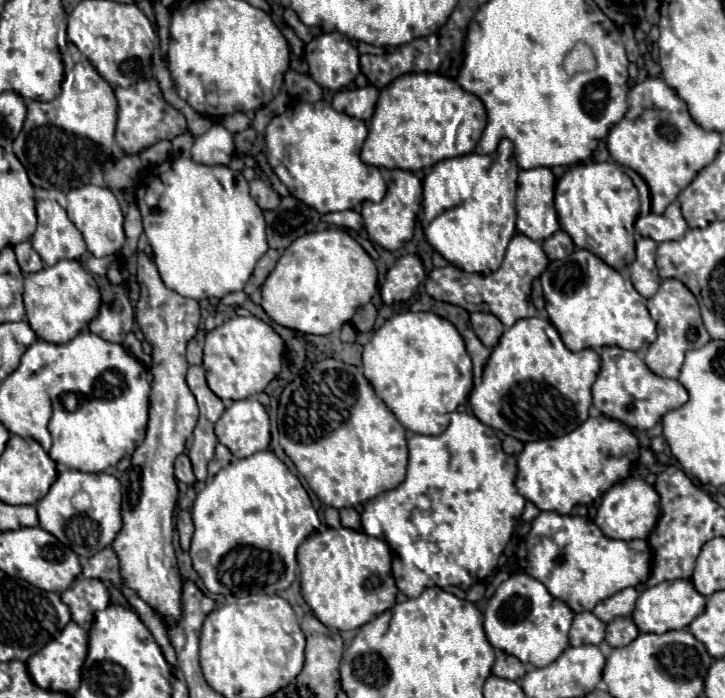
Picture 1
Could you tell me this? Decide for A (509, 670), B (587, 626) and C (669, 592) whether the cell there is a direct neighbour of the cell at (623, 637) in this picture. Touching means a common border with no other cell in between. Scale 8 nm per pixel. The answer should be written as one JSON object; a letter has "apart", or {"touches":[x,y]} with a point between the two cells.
{"A":"apart","B":{"touches":[604,633]},"C":{"touches":[635,624]}}

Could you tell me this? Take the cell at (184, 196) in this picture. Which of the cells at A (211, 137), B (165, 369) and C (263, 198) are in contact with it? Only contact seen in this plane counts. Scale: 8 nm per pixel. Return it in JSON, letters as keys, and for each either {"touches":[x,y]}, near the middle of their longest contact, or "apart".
{"A":{"touches":[206,164]},"B":{"touches":[170,288]},"C":{"touches":[253,198]}}

